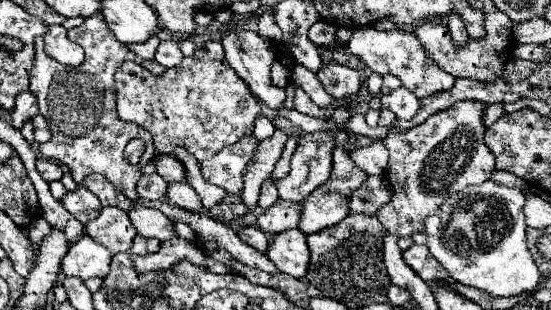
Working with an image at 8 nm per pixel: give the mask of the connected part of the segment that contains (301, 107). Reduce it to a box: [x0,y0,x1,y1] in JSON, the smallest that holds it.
[293,87,339,119]

